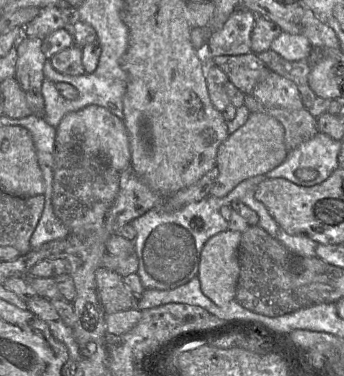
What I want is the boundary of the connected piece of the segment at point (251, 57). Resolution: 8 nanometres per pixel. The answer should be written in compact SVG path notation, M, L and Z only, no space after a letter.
M258 54L222 55L207 57L211 65L222 69L238 89L245 95L252 94L255 86L273 72L259 59Z

